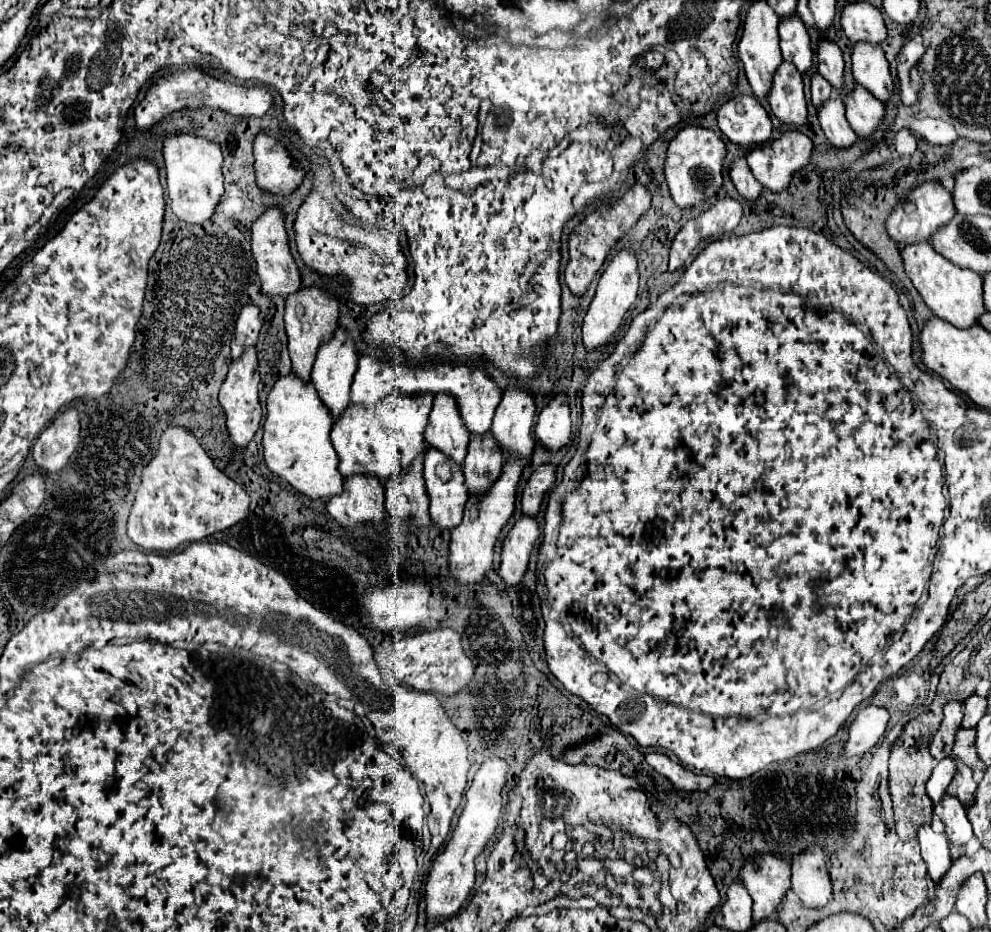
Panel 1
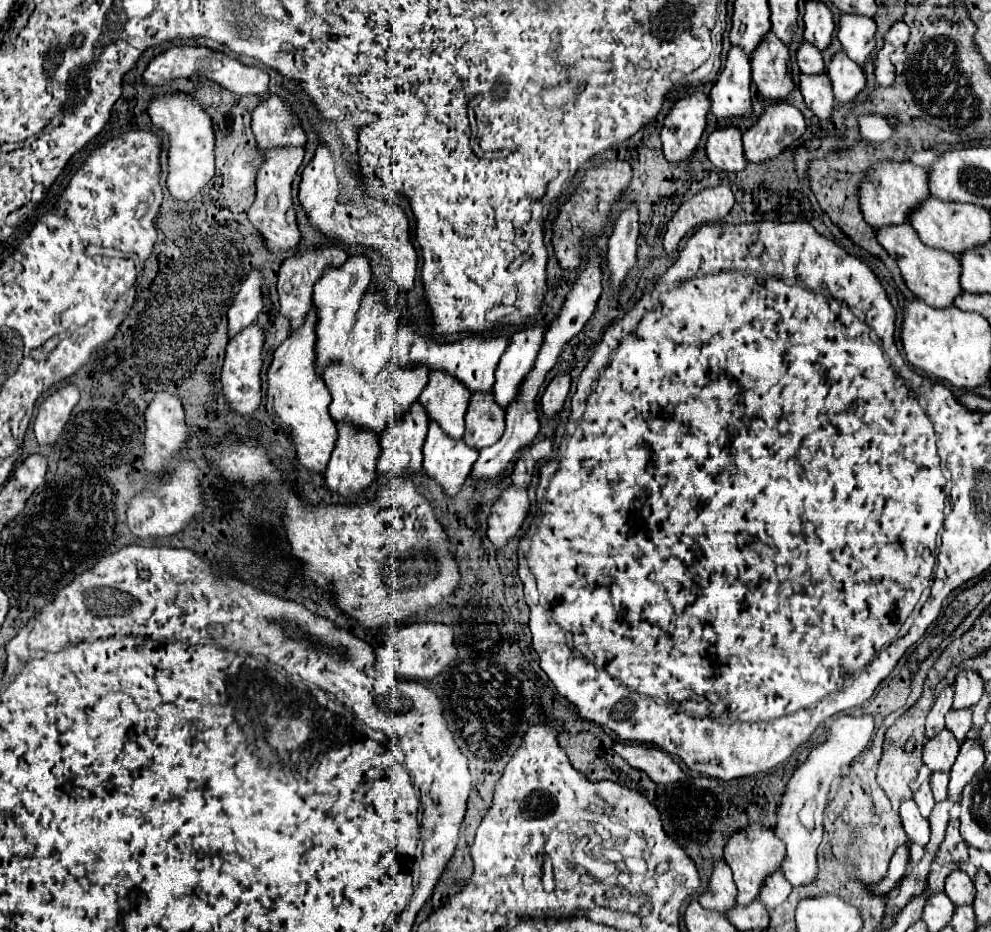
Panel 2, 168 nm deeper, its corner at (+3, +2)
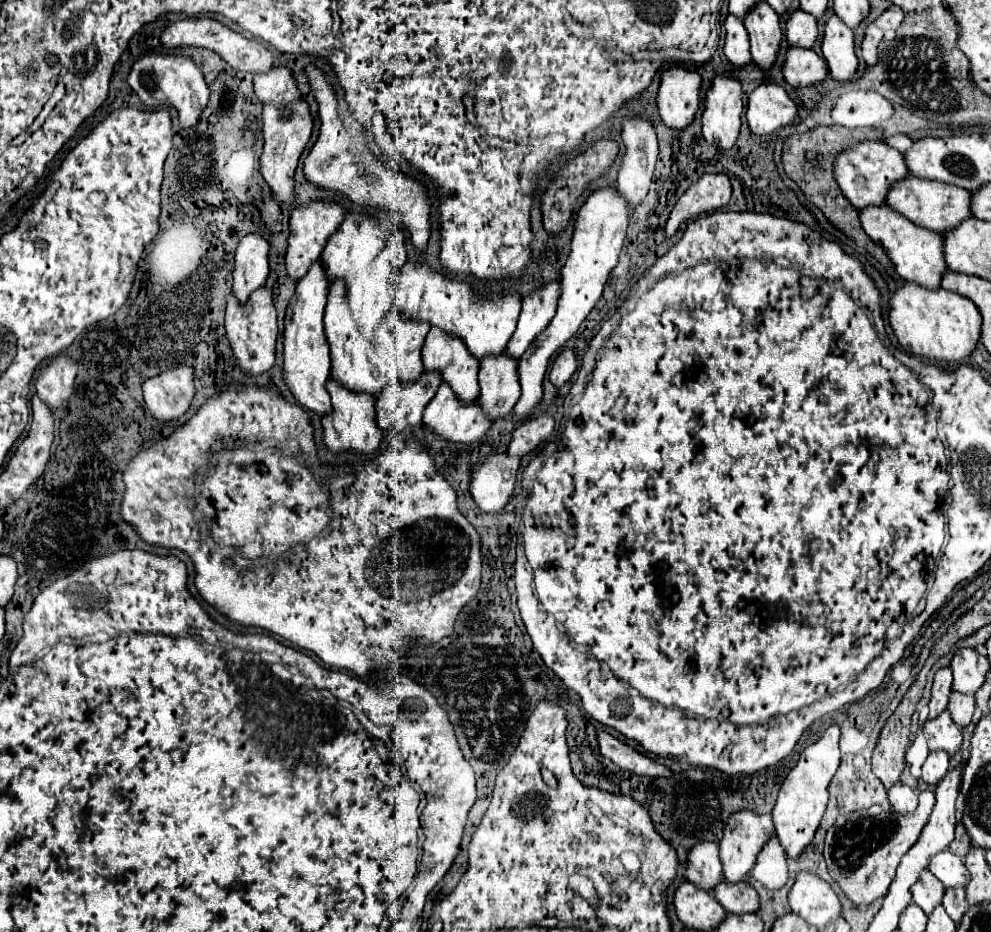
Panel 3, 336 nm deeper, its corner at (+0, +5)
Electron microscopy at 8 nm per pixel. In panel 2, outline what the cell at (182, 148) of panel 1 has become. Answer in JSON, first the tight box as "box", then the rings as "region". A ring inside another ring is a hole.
{"box":[148,92,216,202],"region":[[[182,92],[152,100],[148,114],[152,118],[152,124],[168,134],[170,148],[168,148],[166,188],[170,196],[178,202],[194,200],[216,174],[216,156],[214,156],[216,136],[208,114],[200,108],[200,104],[192,96],[186,96]]]}

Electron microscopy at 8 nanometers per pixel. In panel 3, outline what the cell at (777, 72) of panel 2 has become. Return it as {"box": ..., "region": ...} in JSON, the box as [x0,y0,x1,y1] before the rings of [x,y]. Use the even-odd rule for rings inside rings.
{"box":[743,1,781,71],"region":[[[759,1],[743,19],[745,29],[751,39],[751,55],[753,61],[763,69],[769,71],[773,65],[779,43],[781,43],[781,27],[779,15],[767,5],[767,1]]]}

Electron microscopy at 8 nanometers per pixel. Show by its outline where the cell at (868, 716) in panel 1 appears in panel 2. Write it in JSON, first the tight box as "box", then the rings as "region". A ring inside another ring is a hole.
{"box":[774,714,874,886],"region":[[[870,714],[840,716],[830,726],[828,740],[816,746],[810,752],[808,760],[790,778],[782,798],[782,806],[778,810],[774,834],[786,844],[786,860],[782,872],[792,886],[804,886],[816,880],[818,876],[816,848],[822,842],[822,816],[828,802],[830,786],[840,778],[842,768],[848,766],[870,744],[872,736],[874,736],[874,718]]]}

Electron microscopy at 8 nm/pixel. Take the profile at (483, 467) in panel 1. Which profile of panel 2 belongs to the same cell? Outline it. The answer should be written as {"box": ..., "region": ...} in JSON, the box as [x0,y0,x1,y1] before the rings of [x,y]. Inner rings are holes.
{"box":[466,396,504,450],"region":[[[472,396],[466,412],[466,446],[482,450],[496,444],[504,432],[504,412],[492,404],[492,396]]]}

